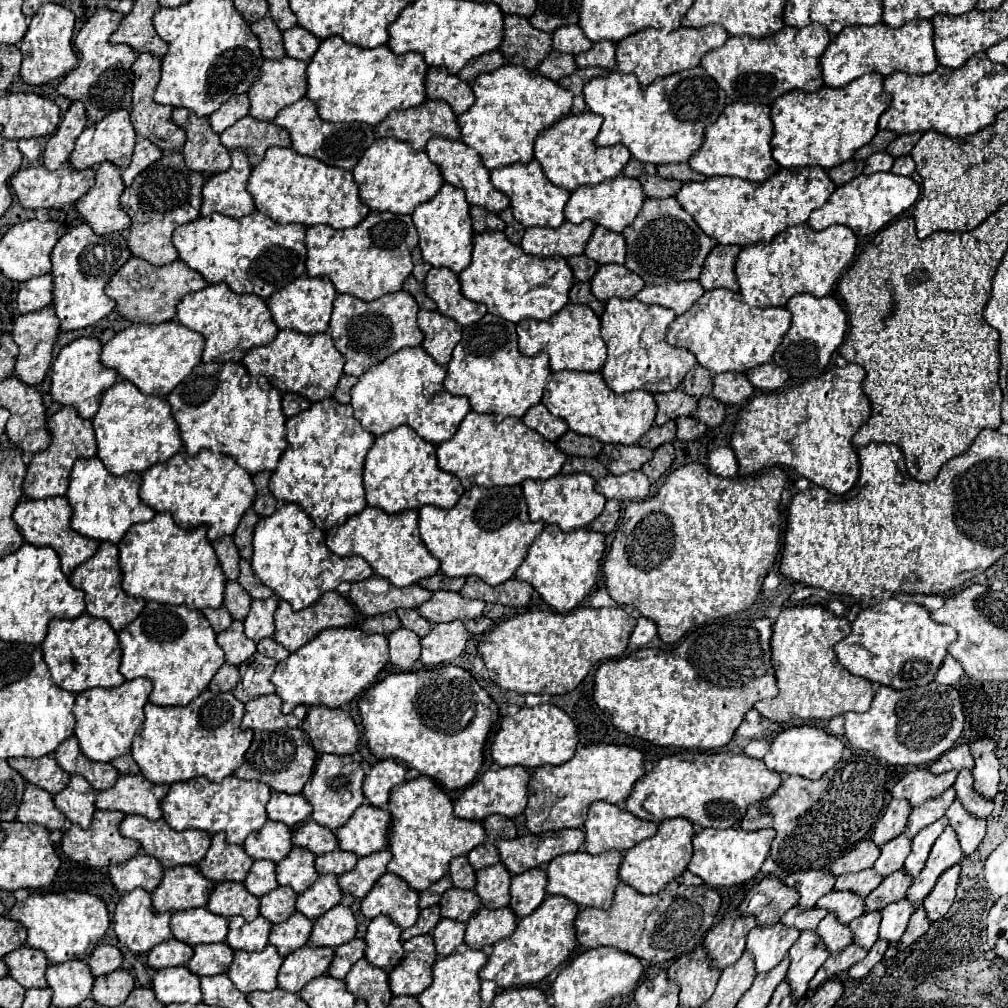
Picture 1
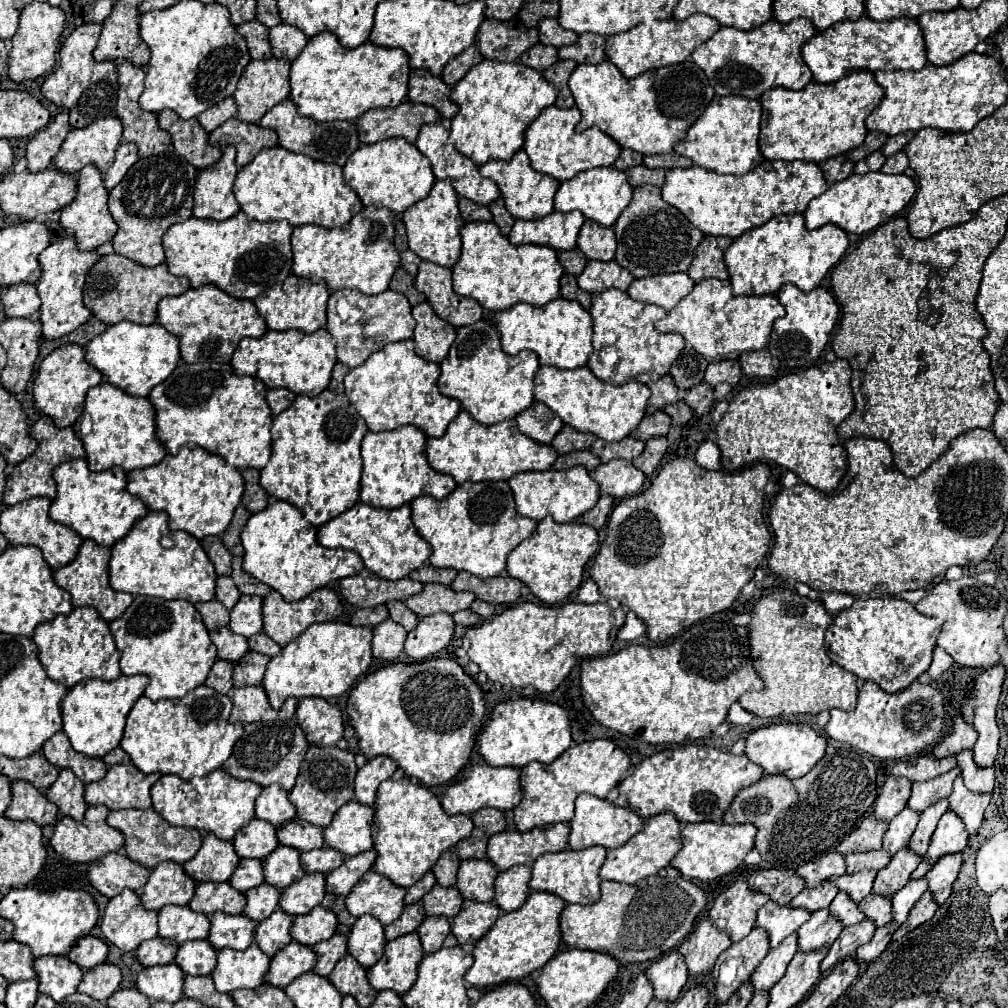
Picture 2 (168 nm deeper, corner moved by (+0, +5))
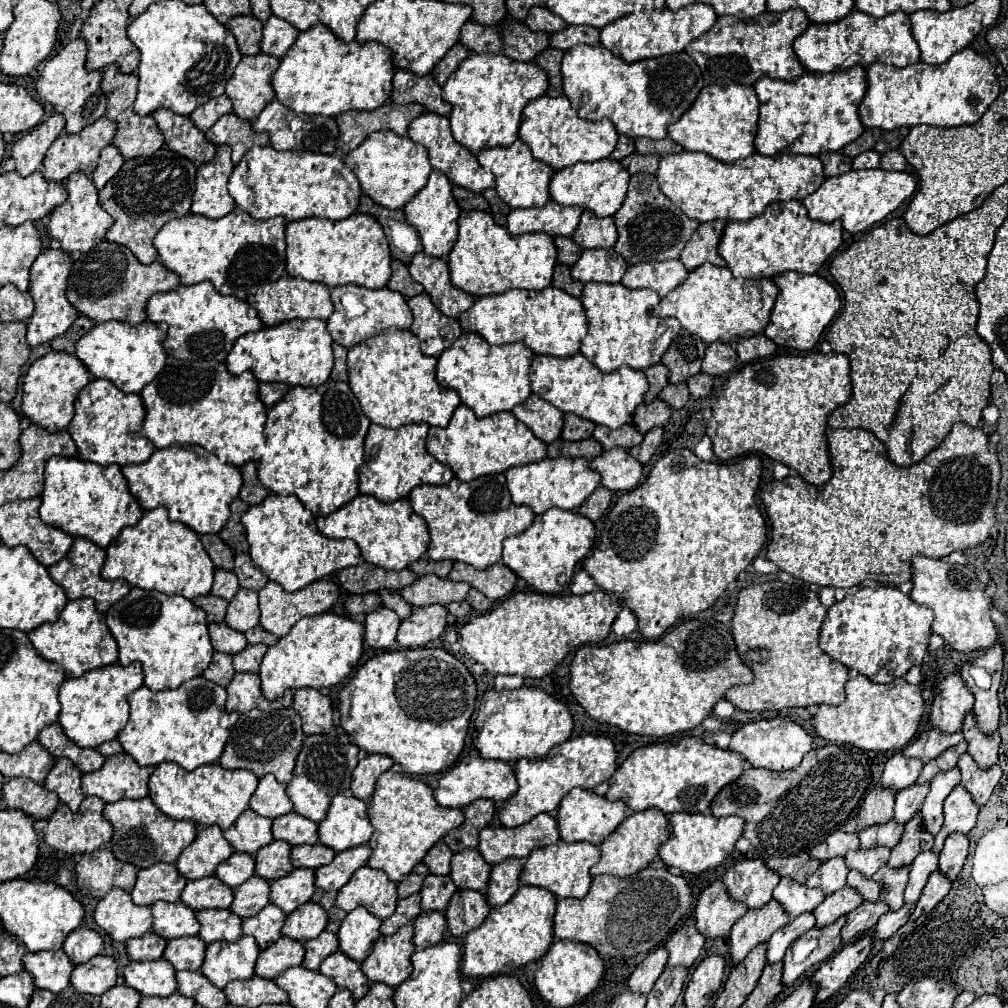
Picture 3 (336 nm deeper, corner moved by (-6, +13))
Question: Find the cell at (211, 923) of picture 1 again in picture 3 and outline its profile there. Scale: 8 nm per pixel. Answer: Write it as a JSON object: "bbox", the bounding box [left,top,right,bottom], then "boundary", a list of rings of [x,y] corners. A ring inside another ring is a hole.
{"bbox":[150,902,200,938],"boundary":[[[156,902],[150,906],[154,916],[152,932],[162,938],[198,936],[200,924],[196,922],[196,912],[182,902]]]}

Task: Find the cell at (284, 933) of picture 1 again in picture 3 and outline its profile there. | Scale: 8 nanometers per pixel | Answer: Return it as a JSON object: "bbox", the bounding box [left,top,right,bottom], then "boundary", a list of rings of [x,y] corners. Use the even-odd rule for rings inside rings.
{"bbox":[242,904,286,950],"boundary":[[[268,904],[256,916],[246,918],[244,924],[242,924],[242,930],[244,930],[244,934],[254,936],[256,942],[258,942],[258,946],[264,950],[274,940],[278,940],[282,936],[284,920],[286,920],[286,914],[278,906]]]}

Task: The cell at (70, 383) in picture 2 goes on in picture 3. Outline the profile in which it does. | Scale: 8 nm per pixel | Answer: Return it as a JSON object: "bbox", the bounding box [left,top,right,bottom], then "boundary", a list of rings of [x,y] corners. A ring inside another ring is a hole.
{"bbox":[22,352,90,432],"boundary":[[[48,352],[46,356],[38,358],[30,366],[30,370],[24,378],[24,398],[22,398],[24,416],[30,418],[32,424],[48,428],[50,432],[68,428],[68,424],[74,416],[74,402],[76,402],[80,390],[88,382],[90,382],[90,372],[86,372],[86,366],[74,354]]]}

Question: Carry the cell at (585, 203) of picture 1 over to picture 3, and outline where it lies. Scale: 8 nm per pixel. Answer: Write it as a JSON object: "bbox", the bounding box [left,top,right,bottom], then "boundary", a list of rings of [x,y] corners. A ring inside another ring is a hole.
{"bbox":[550,158,630,218],"boundary":[[[604,158],[598,162],[578,162],[574,166],[554,172],[552,184],[550,184],[550,196],[558,204],[580,206],[604,218],[604,216],[612,216],[614,212],[618,212],[622,200],[626,198],[628,182],[630,182],[630,174],[626,172],[626,168],[622,168],[622,164],[612,158]]]}

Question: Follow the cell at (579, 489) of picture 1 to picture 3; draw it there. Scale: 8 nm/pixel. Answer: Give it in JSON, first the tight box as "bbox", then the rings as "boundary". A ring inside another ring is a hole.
{"bbox":[506,458,600,514],"boundary":[[[544,458],[526,466],[514,466],[506,472],[506,480],[512,502],[532,508],[534,514],[542,514],[554,506],[562,510],[578,510],[580,504],[600,486],[598,472],[594,472],[588,460],[582,458]]]}

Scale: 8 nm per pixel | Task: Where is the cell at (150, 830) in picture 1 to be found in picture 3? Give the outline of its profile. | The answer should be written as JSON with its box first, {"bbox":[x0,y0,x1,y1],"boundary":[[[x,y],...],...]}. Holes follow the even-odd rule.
{"bbox":[104,798,196,868],"boundary":[[[126,798],[106,804],[104,816],[114,826],[114,836],[110,842],[114,856],[138,868],[148,868],[156,862],[176,862],[182,850],[196,838],[196,824],[186,820],[172,820],[164,816],[150,798],[142,798],[142,800]]]}

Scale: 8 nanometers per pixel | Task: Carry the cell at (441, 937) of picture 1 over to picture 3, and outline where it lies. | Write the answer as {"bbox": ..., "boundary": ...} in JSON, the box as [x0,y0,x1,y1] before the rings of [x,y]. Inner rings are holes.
{"bbox":[414,912,446,948],"boundary":[[[422,912],[414,920],[414,944],[416,948],[436,946],[446,930],[446,916],[442,912]]]}

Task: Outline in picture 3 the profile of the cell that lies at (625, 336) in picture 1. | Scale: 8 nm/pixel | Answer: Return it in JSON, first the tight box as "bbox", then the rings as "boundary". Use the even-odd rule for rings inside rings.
{"bbox":[580,282,680,374],"boundary":[[[588,282],[580,300],[590,324],[590,332],[582,340],[580,352],[604,374],[616,372],[622,364],[634,370],[646,370],[658,364],[680,332],[680,322],[676,318],[654,318],[652,308],[660,302],[654,290],[630,290],[622,284]]]}

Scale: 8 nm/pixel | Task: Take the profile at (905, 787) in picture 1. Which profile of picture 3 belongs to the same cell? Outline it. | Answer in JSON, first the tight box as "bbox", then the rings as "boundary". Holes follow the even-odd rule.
{"bbox":[902,728,964,762],"boundary":[[[930,728],[930,730],[920,732],[920,736],[912,744],[908,744],[902,750],[902,754],[906,758],[918,758],[918,760],[926,762],[926,760],[934,760],[934,756],[940,756],[942,752],[946,752],[946,748],[952,748],[952,746],[960,744],[962,740],[964,740],[962,732],[942,734],[940,730]]]}

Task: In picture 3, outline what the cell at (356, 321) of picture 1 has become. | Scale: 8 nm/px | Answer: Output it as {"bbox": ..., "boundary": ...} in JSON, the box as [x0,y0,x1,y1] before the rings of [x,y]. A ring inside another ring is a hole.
{"bbox":[328,284,414,348],"boundary":[[[356,284],[336,286],[332,290],[332,303],[334,312],[328,318],[328,332],[330,332],[332,340],[344,348],[354,348],[362,340],[374,338],[388,328],[408,330],[414,320],[406,298],[400,292],[390,292],[388,288],[368,290],[368,288],[362,288]]]}

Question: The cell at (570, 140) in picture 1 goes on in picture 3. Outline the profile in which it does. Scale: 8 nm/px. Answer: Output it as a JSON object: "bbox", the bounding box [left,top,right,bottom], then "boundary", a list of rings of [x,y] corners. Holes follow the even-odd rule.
{"bbox":[520,96,618,170],"boundary":[[[542,96],[536,98],[534,102],[528,102],[528,106],[524,108],[520,124],[520,140],[524,140],[530,146],[532,156],[536,160],[550,164],[554,170],[560,170],[566,166],[574,166],[576,162],[596,162],[608,158],[616,148],[618,132],[610,124],[610,120],[586,122],[578,118],[566,96],[560,98]]]}

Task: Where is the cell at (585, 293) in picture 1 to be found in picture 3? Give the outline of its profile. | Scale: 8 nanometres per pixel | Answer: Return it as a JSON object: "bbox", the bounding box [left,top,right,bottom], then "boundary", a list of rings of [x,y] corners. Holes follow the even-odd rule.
{"bbox":[552,264,584,298],"boundary":[[[556,264],[554,268],[554,282],[552,286],[558,286],[560,290],[580,298],[582,296],[582,290],[584,290],[584,284],[576,282],[572,276],[570,276],[570,268],[568,266],[562,266],[562,264]]]}

